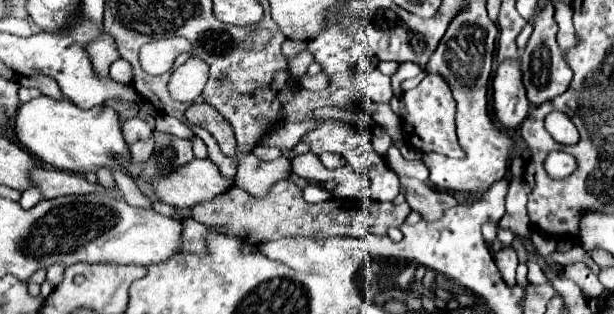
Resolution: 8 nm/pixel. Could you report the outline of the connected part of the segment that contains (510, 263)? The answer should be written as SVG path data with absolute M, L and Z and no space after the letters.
M499 231L499 241L503 243L503 249L494 254L494 261L497 265L503 281L509 283L509 285L515 285L515 267L519 263L519 259L512 248L513 239L515 239L515 233L511 231Z

